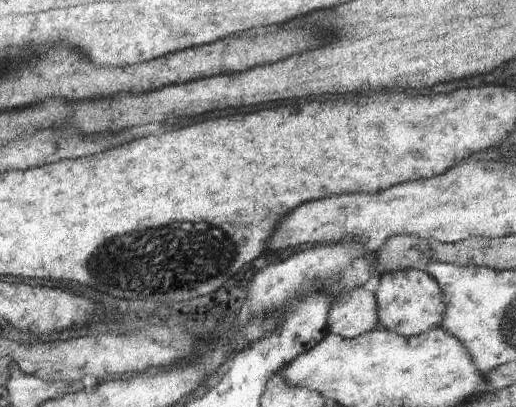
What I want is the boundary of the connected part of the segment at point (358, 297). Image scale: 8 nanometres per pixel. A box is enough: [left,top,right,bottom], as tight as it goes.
[329,287,379,339]

